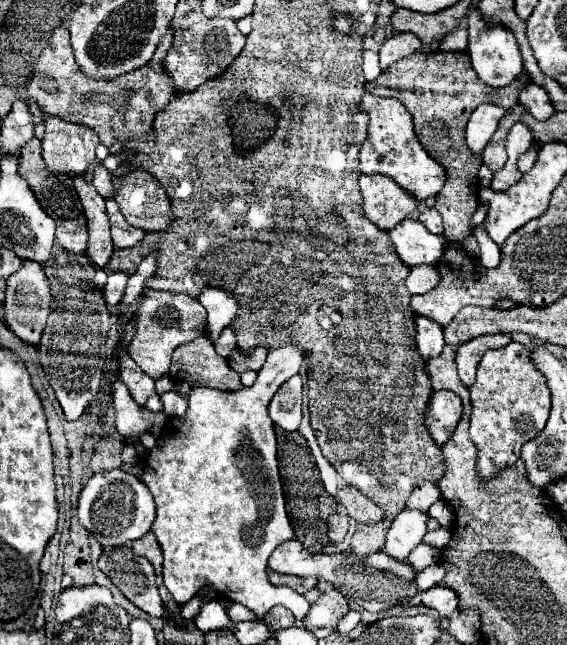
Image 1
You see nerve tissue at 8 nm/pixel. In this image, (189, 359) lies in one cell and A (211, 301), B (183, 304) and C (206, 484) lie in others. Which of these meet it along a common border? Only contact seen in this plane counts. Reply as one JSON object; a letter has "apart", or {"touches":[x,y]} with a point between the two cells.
{"A":{"touches":[208,339]},"B":{"touches":[178,347]},"C":{"touches":[216,389]}}

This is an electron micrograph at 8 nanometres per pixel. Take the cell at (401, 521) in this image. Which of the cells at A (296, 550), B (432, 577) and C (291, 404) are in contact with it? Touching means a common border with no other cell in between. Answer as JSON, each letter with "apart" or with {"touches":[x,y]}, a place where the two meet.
{"A":{"touches":[393,557]},"B":"apart","C":"apart"}

